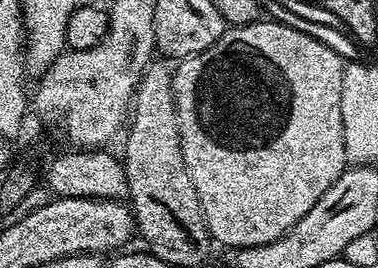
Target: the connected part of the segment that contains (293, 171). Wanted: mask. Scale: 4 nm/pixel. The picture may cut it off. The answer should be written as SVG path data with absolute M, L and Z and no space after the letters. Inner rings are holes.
M273 20L230 26L222 33L220 40L216 40L216 44L204 48L204 52L181 59L173 67L174 107L178 113L184 164L188 168L188 176L192 176L196 196L200 196L210 237L217 245L219 242L222 246L234 246L233 248L243 250L249 246L268 244L284 236L301 218L312 212L312 204L316 204L316 200L320 200L320 196L324 196L324 192L328 192L328 188L332 188L332 184L336 184L336 180L348 169L344 148L344 116L340 116L343 69L344 59L336 56L332 48L324 48L320 40L312 40L312 36L304 36L304 32L295 32L293 28L284 28L284 24Z

